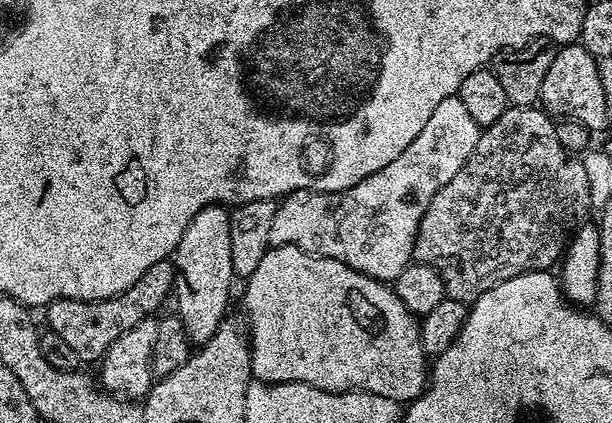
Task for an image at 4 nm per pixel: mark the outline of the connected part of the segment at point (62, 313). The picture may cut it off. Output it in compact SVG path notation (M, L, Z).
M169 259L161 260L118 296L107 300L53 300L44 308L45 327L60 334L60 338L64 338L64 342L72 346L72 350L76 350L79 361L98 362L106 355L112 342L116 342L116 338L128 334L128 330L132 330L141 320L149 320L155 314L161 313L162 303L169 296L171 299L175 288L176 269Z

